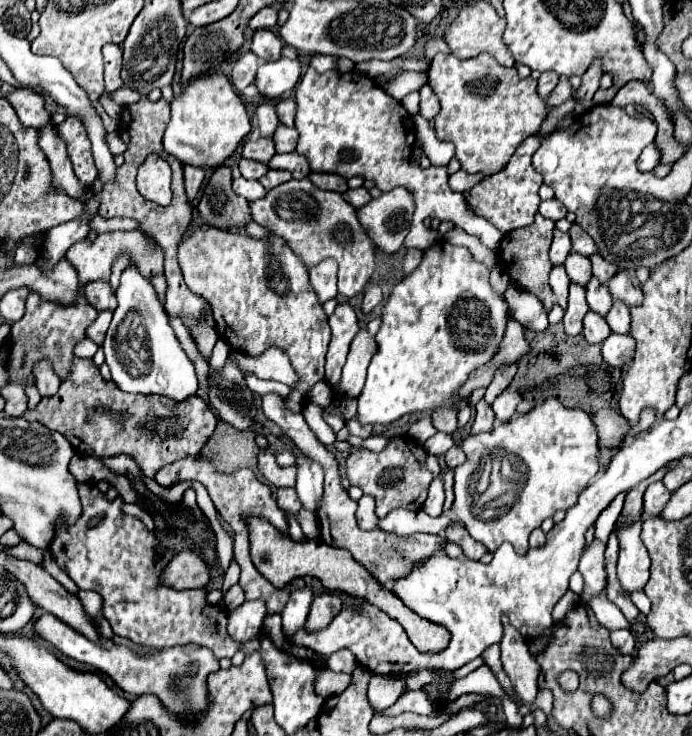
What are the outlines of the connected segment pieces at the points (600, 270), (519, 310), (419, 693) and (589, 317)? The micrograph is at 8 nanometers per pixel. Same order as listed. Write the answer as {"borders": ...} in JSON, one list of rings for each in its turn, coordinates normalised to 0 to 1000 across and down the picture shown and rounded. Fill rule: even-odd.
{"borders":[[[[864,342],[853,348],[853,356],[855,356],[855,372],[867,380],[867,386],[876,386],[890,372],[890,361],[876,356]]],[[[737,386],[731,394],[731,410],[737,416],[737,429],[751,440],[763,440],[769,451],[783,451],[792,446],[792,424],[777,410],[777,405],[766,402],[763,397],[751,397],[746,389]]],[[[590,938],[584,943],[584,948],[578,954],[572,954],[566,962],[558,962],[558,965],[540,965],[546,970],[555,970],[555,973],[575,973],[581,967],[601,967],[601,970],[627,970],[630,962],[627,962],[627,954],[618,951],[618,940],[616,938]]],[[[850,424],[844,429],[844,448],[841,448],[844,459],[850,467],[867,467],[879,459],[882,446],[876,440],[876,435],[870,429],[861,429],[858,424]]]]}

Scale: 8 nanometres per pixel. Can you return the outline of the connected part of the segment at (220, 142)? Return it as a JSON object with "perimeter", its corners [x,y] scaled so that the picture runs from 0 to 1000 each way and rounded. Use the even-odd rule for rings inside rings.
{"perimeter":[[[324,101],[286,103],[272,111],[257,130],[249,133],[249,163],[237,179],[237,204],[266,223],[272,272],[283,269],[298,239],[295,228],[286,226],[318,226],[329,212],[335,212],[358,179],[361,160],[355,155],[355,147]]]}

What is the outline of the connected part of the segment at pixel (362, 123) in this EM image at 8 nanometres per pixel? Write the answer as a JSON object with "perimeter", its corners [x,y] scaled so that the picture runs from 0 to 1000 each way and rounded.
{"perimeter":[[[445,92],[439,106],[434,109],[434,114],[428,117],[428,177],[434,179],[428,207],[442,212],[451,234],[477,234],[477,236],[500,239],[500,245],[509,239],[520,239],[526,245],[538,245],[543,250],[543,255],[549,255],[552,261],[564,261],[566,255],[575,255],[575,253],[584,253],[584,255],[590,255],[590,261],[595,261],[598,291],[592,314],[584,326],[584,337],[604,337],[607,329],[616,329],[616,323],[613,323],[618,315],[613,310],[616,296],[656,302],[659,307],[665,307],[676,318],[694,323],[694,329],[702,337],[708,337],[708,340],[720,337],[725,315],[720,310],[714,310],[705,299],[691,296],[688,291],[682,291],[676,285],[671,266],[665,261],[659,264],[647,253],[646,227],[624,224],[611,230],[595,223],[595,217],[592,217],[595,215],[595,196],[601,188],[598,188],[598,171],[595,171],[592,155],[587,152],[587,147],[575,136],[569,136],[552,120],[540,117],[532,103],[526,103],[520,98],[494,101],[488,95],[460,101],[454,92]]]}

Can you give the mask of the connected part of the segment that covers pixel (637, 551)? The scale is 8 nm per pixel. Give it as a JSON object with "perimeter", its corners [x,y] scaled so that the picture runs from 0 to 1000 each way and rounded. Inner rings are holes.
{"perimeter":[[[928,704],[919,709],[896,709],[890,712],[890,728],[896,736],[896,758],[893,758],[893,788],[905,804],[916,804],[934,796],[939,755],[925,734]]]}

